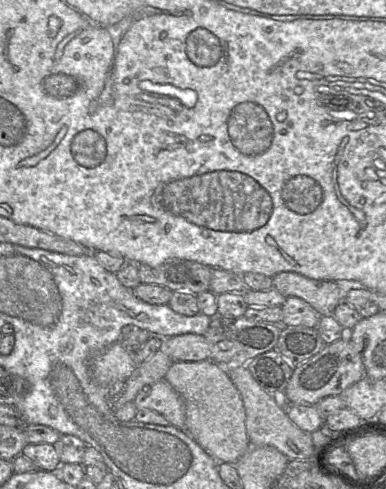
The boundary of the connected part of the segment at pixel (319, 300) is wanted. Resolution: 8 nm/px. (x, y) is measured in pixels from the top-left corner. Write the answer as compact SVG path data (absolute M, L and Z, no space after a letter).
M292 271L275 275L272 288L279 291L284 297L296 296L305 300L322 316L332 315L338 303L343 301L343 292L335 281L311 279Z

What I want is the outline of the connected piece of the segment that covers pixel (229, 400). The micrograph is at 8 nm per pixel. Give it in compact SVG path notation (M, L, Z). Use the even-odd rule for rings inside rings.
M212 360L173 362L164 379L184 401L188 434L216 461L235 464L249 449L249 439L244 404L227 369Z

